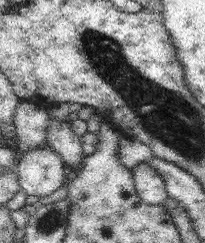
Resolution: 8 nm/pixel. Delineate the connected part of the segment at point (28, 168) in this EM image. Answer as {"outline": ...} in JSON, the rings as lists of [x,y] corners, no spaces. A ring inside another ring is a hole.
{"outline":[[[48,142],[29,150],[20,158],[19,181],[28,194],[50,196],[68,184],[71,169],[62,154]]]}

